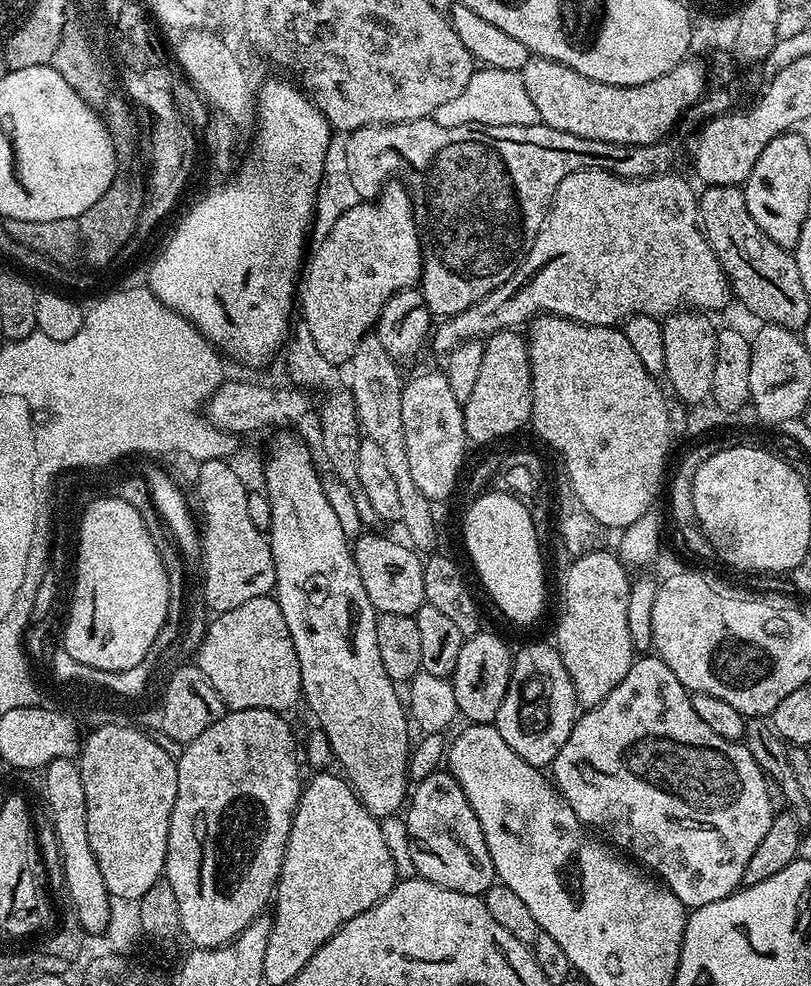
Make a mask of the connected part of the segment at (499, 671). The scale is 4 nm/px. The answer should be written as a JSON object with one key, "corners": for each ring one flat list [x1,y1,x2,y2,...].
{"corners":[[481,630,465,639,450,677,456,710,461,717,465,716,472,724,492,724,495,721,502,698,506,698,513,659,513,649,508,649,507,642,492,632]]}

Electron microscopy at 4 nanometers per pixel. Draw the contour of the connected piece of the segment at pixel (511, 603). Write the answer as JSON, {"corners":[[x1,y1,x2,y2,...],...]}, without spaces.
{"corners":[[488,490,471,501,473,504,464,516,464,544,468,547,468,556,472,559,489,598,496,603,497,610,516,624,532,624,544,612,544,560,540,557,542,542,536,537,533,513,528,511,527,504,507,490,499,491]]}

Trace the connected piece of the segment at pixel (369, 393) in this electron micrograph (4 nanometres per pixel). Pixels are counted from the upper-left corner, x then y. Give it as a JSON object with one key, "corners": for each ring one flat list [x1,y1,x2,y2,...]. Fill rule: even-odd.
{"corners":[[374,332,363,336,354,354,346,363,339,365,341,379,347,382,355,400,356,417,360,423,363,435,378,442,389,473,397,486,400,496,402,514,400,523,403,524,409,543,419,551,432,547,436,542,436,524,432,512,432,502,425,498,411,477,410,458,407,457,405,427,402,421,401,390,403,378,395,366,395,359,389,354,381,340]]}

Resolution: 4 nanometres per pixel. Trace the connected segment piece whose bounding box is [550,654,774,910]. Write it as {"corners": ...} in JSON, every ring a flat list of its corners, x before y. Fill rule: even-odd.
{"corners":[[644,654,633,659,626,678,622,678,622,682,618,682,618,686,614,686,610,694,606,694,602,703,587,709,577,719,576,725,570,730,570,738,566,738,566,746,562,746,562,750,558,750,558,754,552,760,550,776,557,792,563,796,570,810,574,810,581,825,597,833,605,832,600,834,607,837,617,849,625,848,620,850,627,853,633,861,639,862,645,869,653,868,648,870,655,873,664,887,669,888,678,898,678,902,682,902,688,910,701,908,710,902,718,902,741,887,746,862,750,862,750,858,758,850,758,842,766,838,766,830,770,830,774,819,770,801,766,798,764,772,758,766,758,762,754,762,750,750,742,742,727,740,721,738,719,734,714,734,714,730,710,730,710,726,706,726,706,722,698,718,688,689,682,686,682,682,678,682,678,678,674,678,674,670,670,670,670,666,666,666,666,662,662,662,655,654]]}

